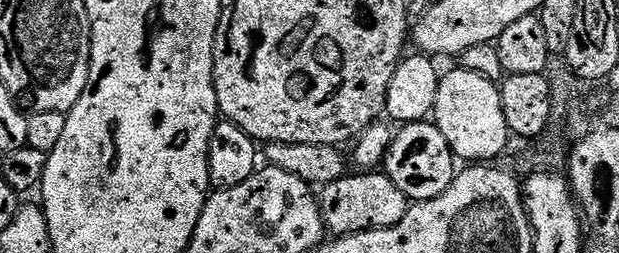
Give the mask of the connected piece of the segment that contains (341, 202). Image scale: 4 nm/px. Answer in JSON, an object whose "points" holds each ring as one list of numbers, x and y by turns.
{"points":[[354,173,323,186,320,191,322,220,331,236,355,235,361,231,375,231,394,227,406,215,408,200,385,173]]}

